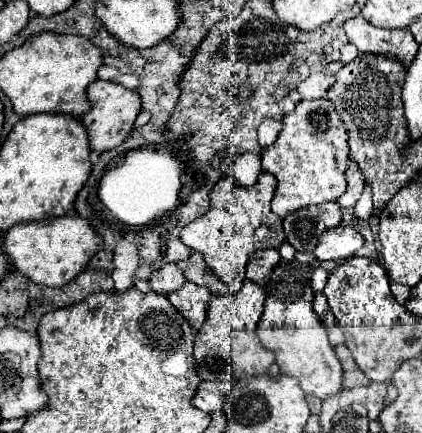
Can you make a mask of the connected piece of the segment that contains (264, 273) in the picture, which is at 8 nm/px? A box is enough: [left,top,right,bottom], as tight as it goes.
[246,248,282,286]

